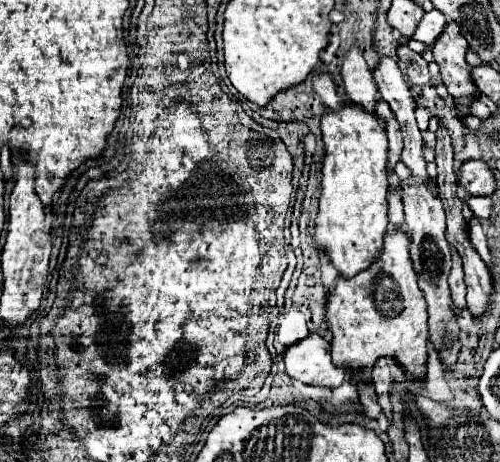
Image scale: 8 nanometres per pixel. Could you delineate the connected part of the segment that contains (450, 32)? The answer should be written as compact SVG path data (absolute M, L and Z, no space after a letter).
M453 21L447 23L441 39L437 39L437 43L433 45L433 55L439 65L443 83L449 95L455 99L455 107L461 117L469 115L467 107L473 101L473 93L477 93L477 87L469 73L469 65L465 61L467 47L469 45L461 35L461 27Z

